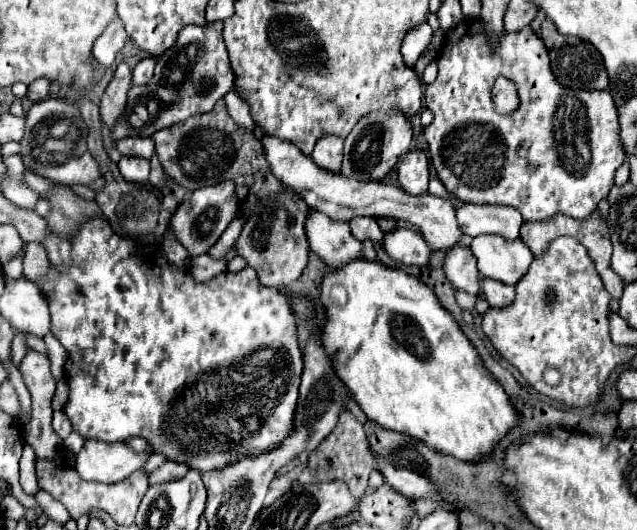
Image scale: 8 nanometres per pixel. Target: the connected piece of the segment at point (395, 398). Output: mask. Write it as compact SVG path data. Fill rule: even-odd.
M355 259L339 269L327 267L319 299L325 307L321 333L323 345L335 359L337 375L371 421L391 431L421 439L439 453L467 463L477 463L491 455L493 447L519 425L521 415L505 389L483 365L479 353L459 329L451 313L417 277L399 269L389 269L381 263Z

